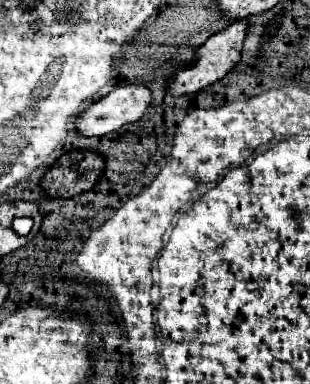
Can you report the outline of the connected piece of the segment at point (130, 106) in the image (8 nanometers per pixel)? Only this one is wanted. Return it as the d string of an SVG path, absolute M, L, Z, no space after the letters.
M144 85L116 87L96 103L92 103L78 119L80 137L102 137L126 123L138 121L150 105L150 89Z

